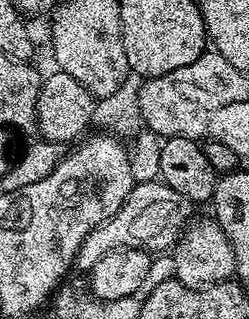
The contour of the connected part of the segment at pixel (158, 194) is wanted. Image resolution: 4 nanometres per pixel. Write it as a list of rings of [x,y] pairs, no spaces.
[[[159,179],[133,184],[130,195],[122,203],[122,207],[118,207],[116,214],[94,227],[90,235],[86,235],[82,247],[76,253],[75,264],[79,268],[81,265],[84,271],[91,271],[94,263],[98,263],[98,259],[102,259],[102,255],[109,251],[118,253],[121,249],[171,250],[189,222],[188,209],[190,202]]]

